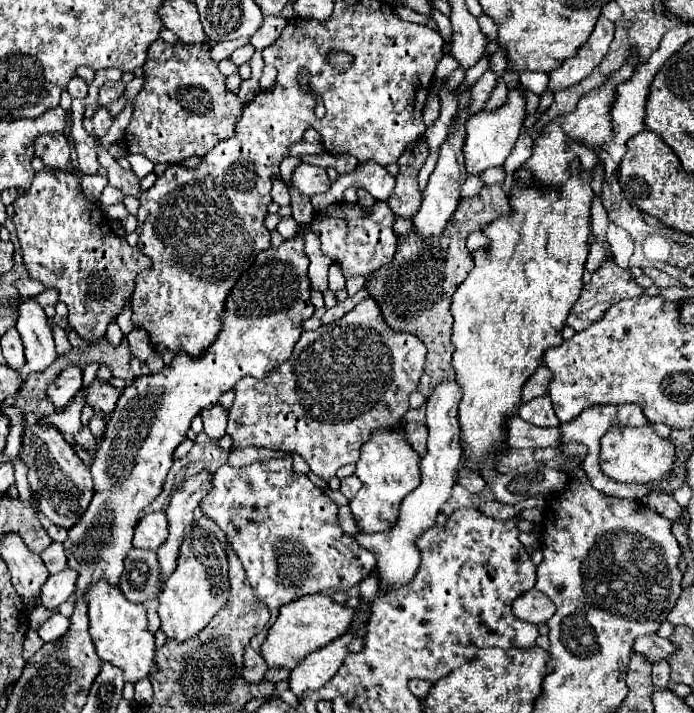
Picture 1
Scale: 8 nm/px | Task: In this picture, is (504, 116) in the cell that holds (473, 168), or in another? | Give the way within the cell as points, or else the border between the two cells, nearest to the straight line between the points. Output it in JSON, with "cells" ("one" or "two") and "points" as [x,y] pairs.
{"cells":"one","points":[[486,162],[489,143]]}

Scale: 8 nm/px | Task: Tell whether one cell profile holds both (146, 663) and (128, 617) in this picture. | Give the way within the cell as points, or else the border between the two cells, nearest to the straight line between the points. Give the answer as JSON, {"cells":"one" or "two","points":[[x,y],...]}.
{"cells":"one","points":[[137,656]]}

